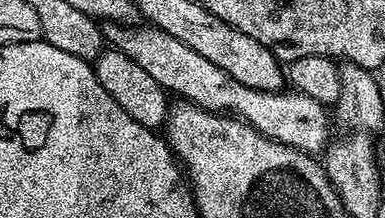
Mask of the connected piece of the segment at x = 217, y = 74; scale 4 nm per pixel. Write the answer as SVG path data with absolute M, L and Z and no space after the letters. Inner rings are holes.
M111 24L106 27L105 38L114 49L121 51L125 56L129 56L129 60L133 60L133 64L141 64L141 68L145 68L145 72L149 72L149 76L153 76L153 80L157 80L157 84L161 84L168 95L177 97L184 103L199 106L202 110L213 110L216 112L226 112L228 115L243 119L254 128L258 134L263 134L266 138L271 138L275 142L280 142L286 146L292 146L294 150L304 150L312 156L318 155L328 145L327 142L327 114L328 107L323 106L317 100L309 100L309 96L298 92L278 92L273 91L257 91L253 88L246 87L238 83L232 76L227 75L221 68L217 68L215 64L211 64L209 60L205 60L204 56L195 52L193 48L189 48L187 44L183 44L181 40L174 39L166 32L150 25L141 24Z

